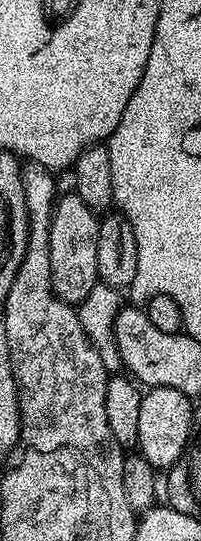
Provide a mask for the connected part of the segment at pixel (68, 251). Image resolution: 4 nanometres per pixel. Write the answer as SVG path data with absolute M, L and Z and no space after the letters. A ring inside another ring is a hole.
M76 193L63 194L55 202L50 222L50 256L54 292L71 305L79 305L98 282L96 269L96 237L99 216ZM63 198L63 199L62 199Z

